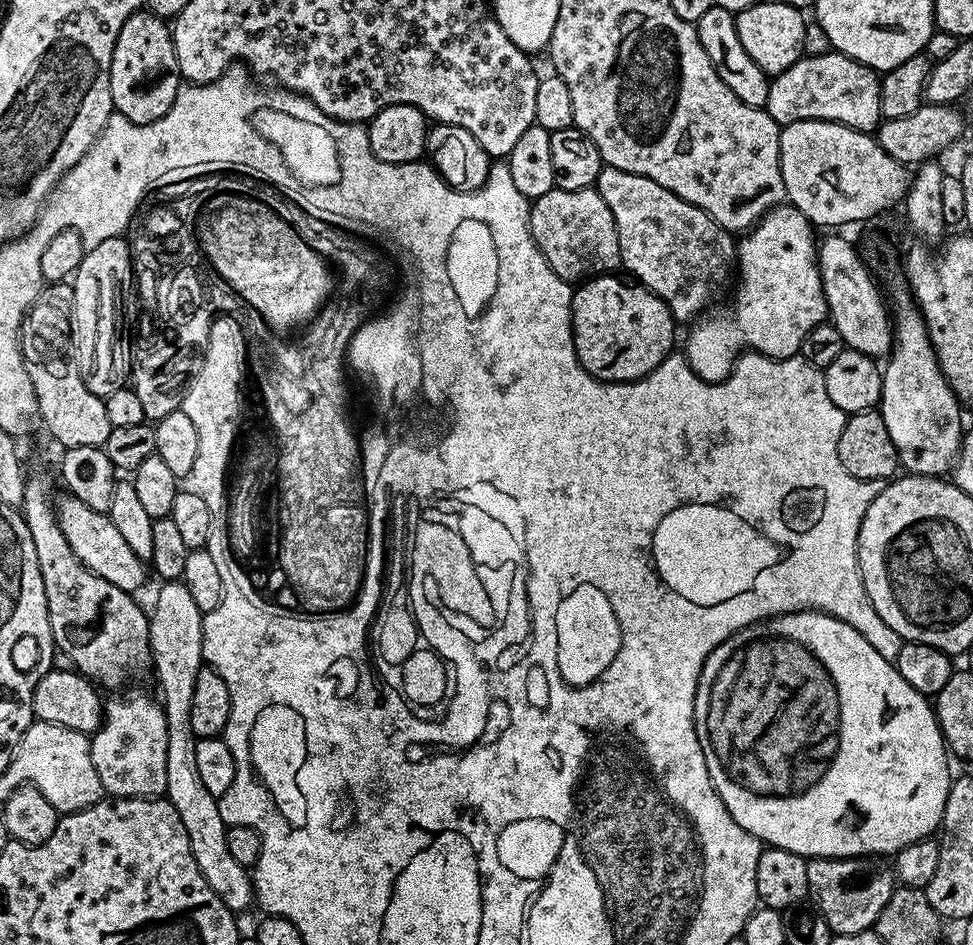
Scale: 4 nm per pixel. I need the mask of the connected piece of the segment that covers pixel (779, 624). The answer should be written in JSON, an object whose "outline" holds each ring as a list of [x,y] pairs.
{"outline":[[[791,612],[785,616],[775,616],[769,620],[759,620],[758,623],[744,628],[741,632],[735,632],[730,638],[726,638],[726,642],[722,642],[717,646],[706,658],[706,662],[702,666],[702,674],[698,678],[696,697],[694,698],[694,722],[696,723],[698,742],[702,746],[702,754],[706,758],[706,770],[710,774],[710,782],[714,782],[714,790],[718,790],[718,798],[722,798],[730,818],[734,818],[734,822],[738,822],[738,826],[742,826],[742,830],[754,834],[765,845],[781,848],[782,850],[790,850],[794,854],[805,858],[846,858],[847,856],[891,857],[898,850],[902,850],[914,842],[929,839],[944,823],[946,794],[952,785],[954,772],[948,769],[950,753],[947,744],[944,742],[944,736],[940,732],[940,724],[936,720],[935,707],[930,703],[929,697],[924,696],[918,690],[914,690],[914,686],[910,686],[910,682],[906,682],[906,678],[902,678],[902,674],[898,674],[895,663],[882,658],[882,654],[878,654],[878,650],[874,650],[874,646],[870,646],[870,642],[866,642],[866,638],[862,638],[862,634],[858,634],[858,630],[854,630],[854,626],[850,626],[833,616],[828,616],[825,612]]]}

